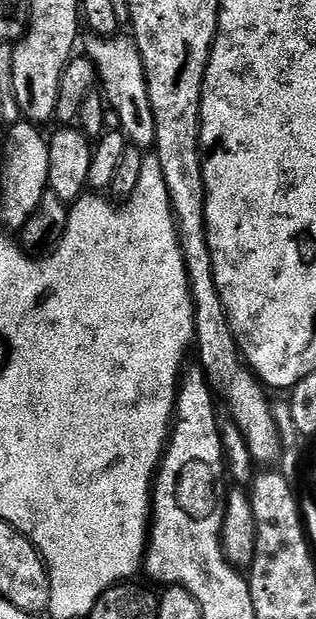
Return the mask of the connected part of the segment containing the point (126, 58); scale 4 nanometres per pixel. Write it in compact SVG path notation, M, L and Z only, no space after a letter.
M91 37L92 40L86 44L85 55L95 65L101 85L104 84L103 95L111 111L113 108L120 120L118 126L124 138L131 145L148 150L155 145L157 136L149 100L148 79L145 78L144 63L135 41L129 37L122 37Z

